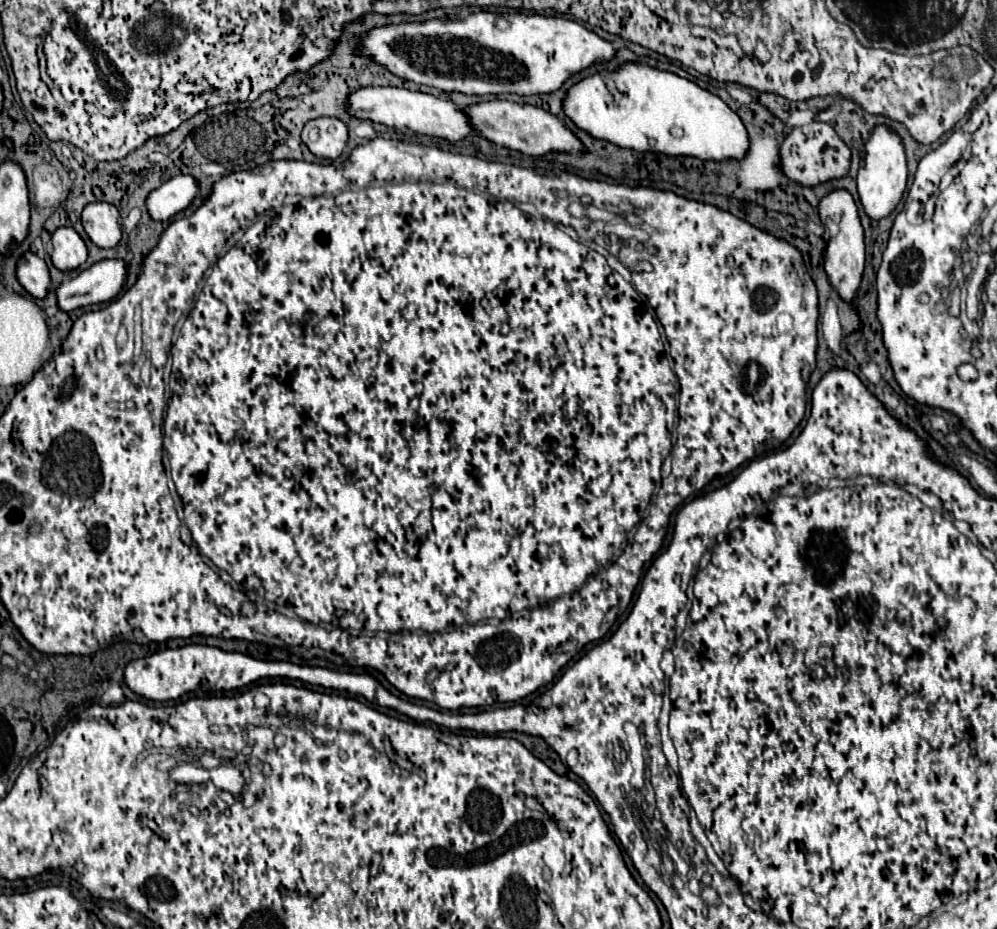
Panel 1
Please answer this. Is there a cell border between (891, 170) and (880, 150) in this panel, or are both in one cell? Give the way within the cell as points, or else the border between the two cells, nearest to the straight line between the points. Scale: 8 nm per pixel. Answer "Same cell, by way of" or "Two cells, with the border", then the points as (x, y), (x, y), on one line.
Same cell, by way of (894, 168)

